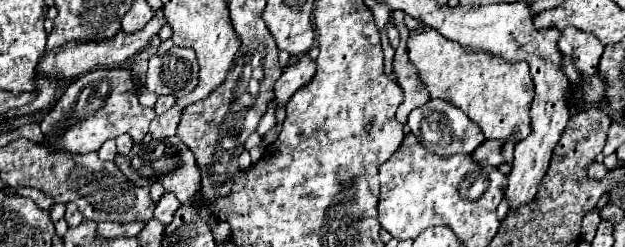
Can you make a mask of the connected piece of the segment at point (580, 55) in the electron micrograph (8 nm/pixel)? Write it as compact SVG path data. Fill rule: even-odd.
M564 29L558 41L558 47L564 57L572 59L578 73L582 75L596 73L598 61L604 51L604 45L592 33L586 33L580 29Z

